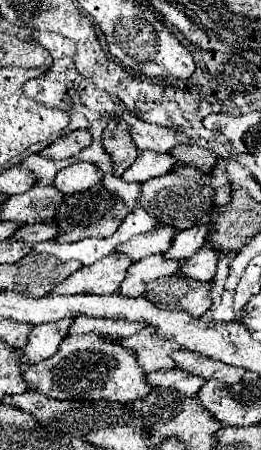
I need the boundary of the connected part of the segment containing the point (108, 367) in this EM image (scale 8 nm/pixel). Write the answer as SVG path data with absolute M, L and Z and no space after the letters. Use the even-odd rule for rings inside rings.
M92 334L66 336L54 356L28 366L22 376L28 388L54 400L108 400L128 404L142 400L152 390L132 352L118 342Z

